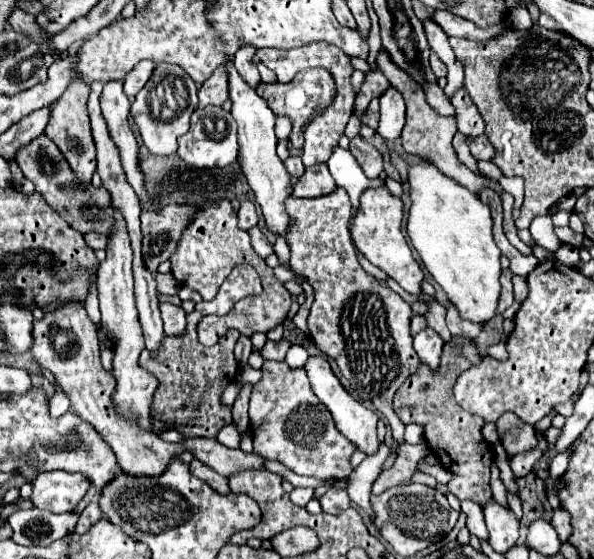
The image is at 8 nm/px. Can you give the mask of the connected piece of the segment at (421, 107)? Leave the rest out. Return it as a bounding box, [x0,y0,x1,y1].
[377,49,531,255]

